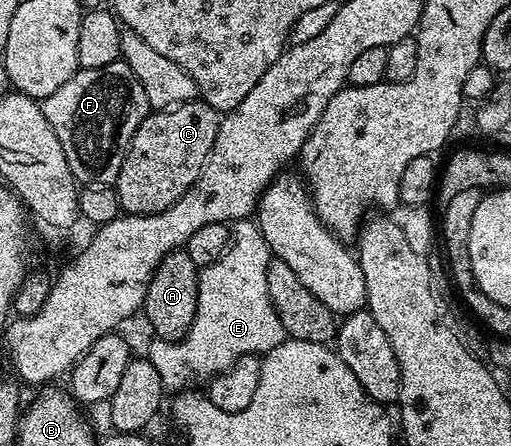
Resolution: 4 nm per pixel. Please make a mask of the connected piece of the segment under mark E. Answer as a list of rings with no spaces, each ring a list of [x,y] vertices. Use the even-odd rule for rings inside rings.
[[[253,219],[240,220],[233,225],[230,245],[226,247],[224,254],[220,254],[216,262],[212,262],[198,273],[196,318],[192,318],[192,326],[186,331],[186,335],[177,342],[151,339],[148,358],[160,373],[163,389],[170,391],[171,388],[171,393],[177,394],[195,386],[205,385],[213,378],[229,373],[242,356],[257,357],[259,354],[271,352],[287,339],[284,326],[272,306],[272,298],[268,298],[268,262],[271,258],[268,242],[264,242],[262,232]]]

